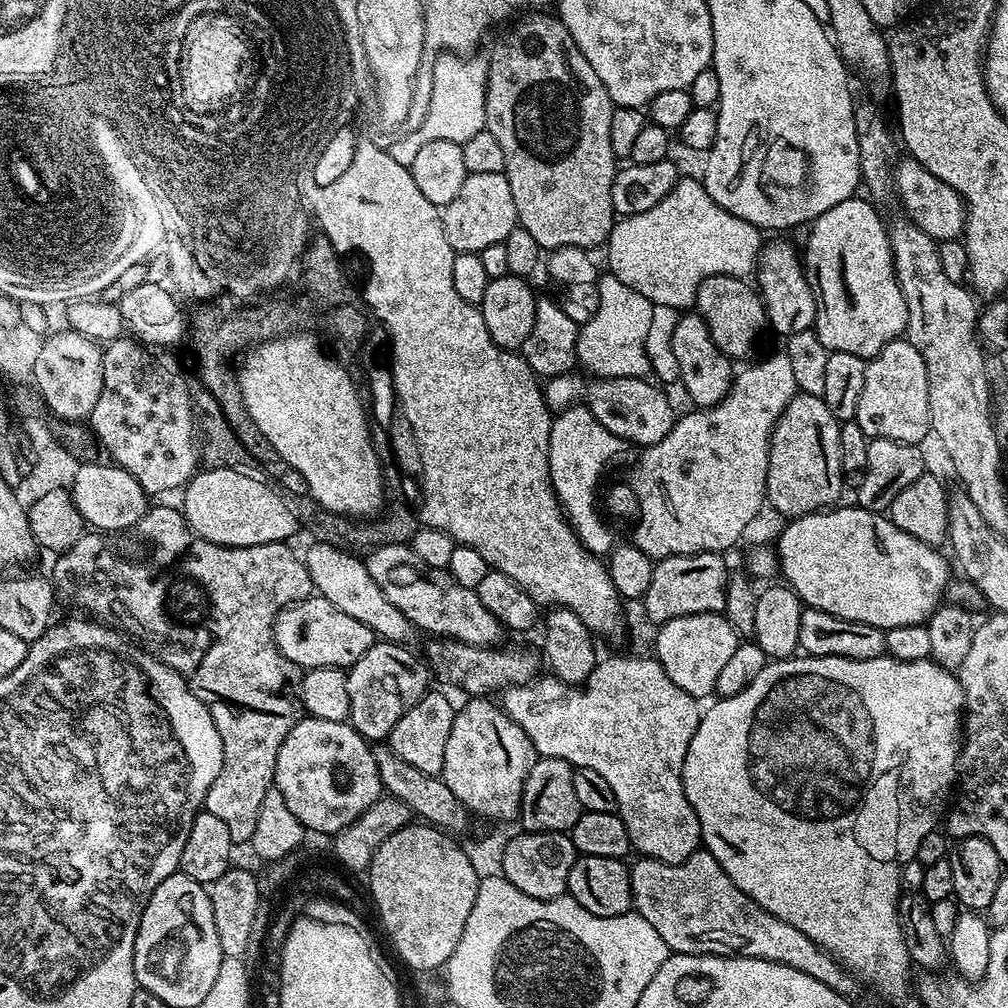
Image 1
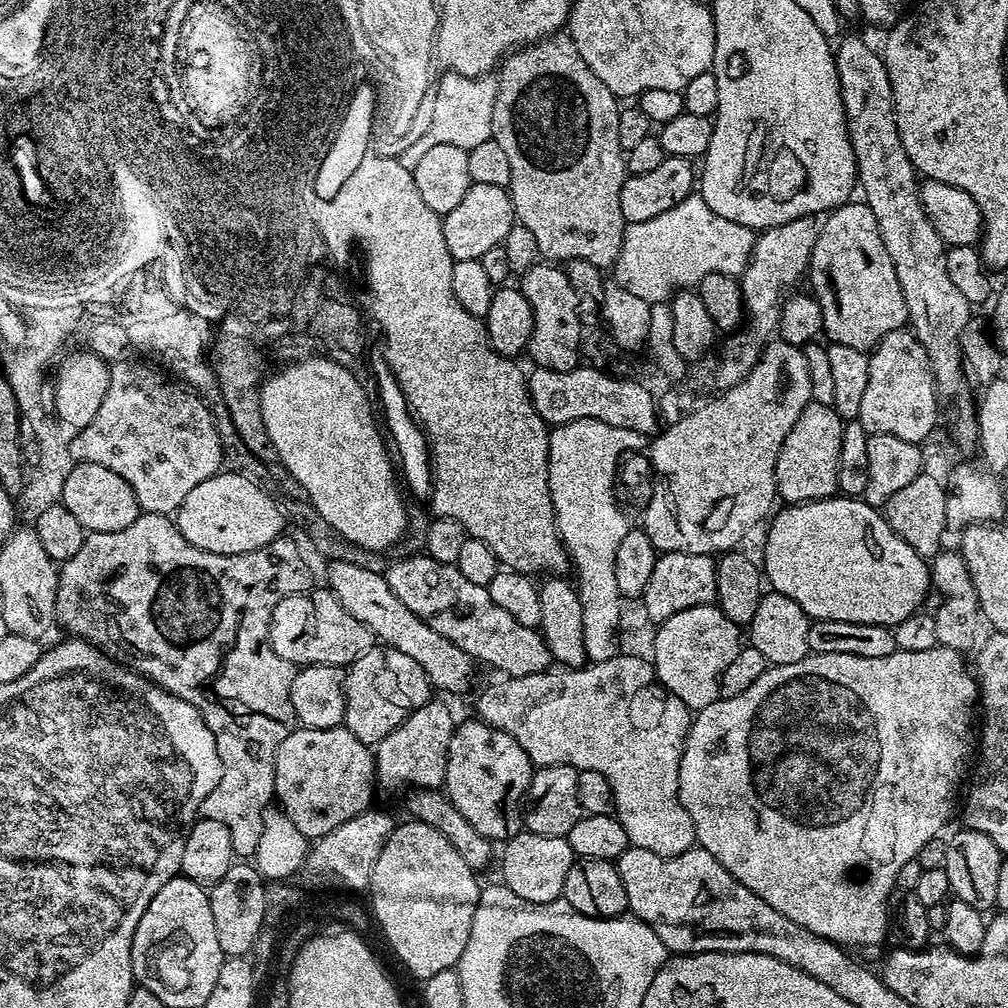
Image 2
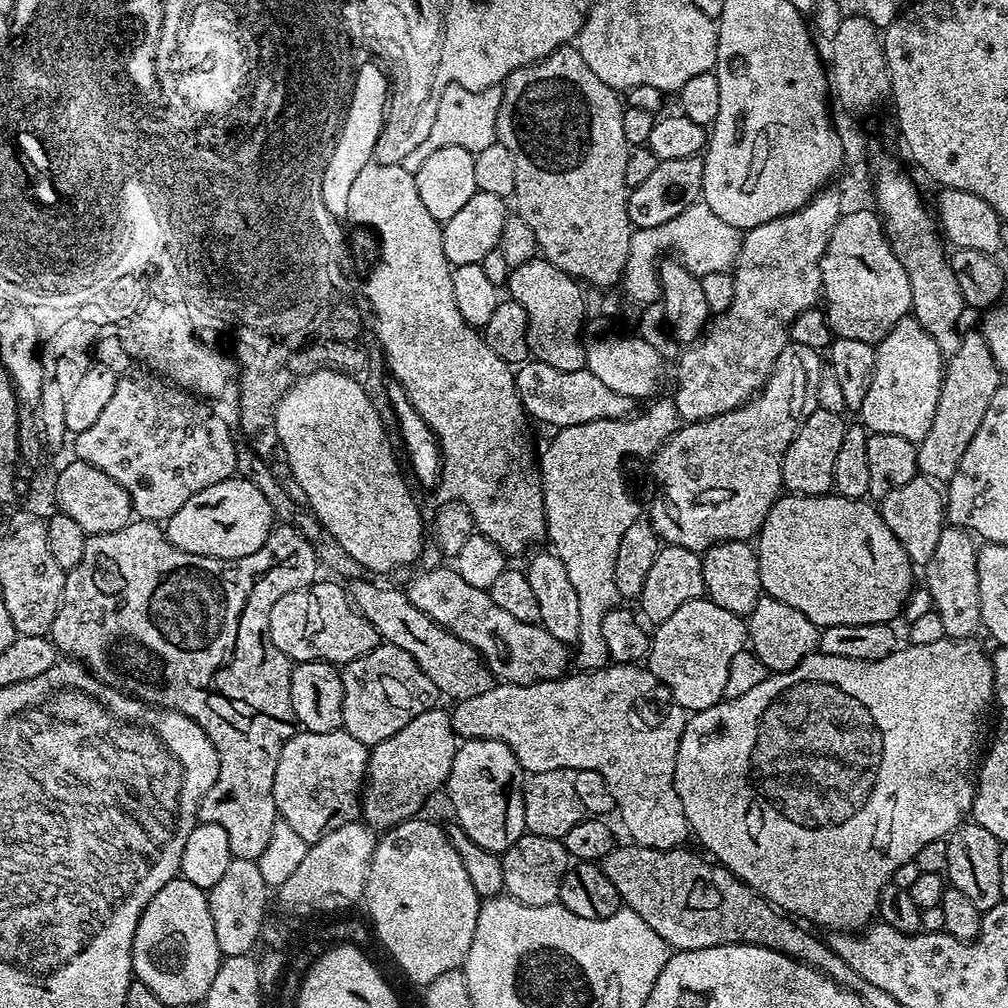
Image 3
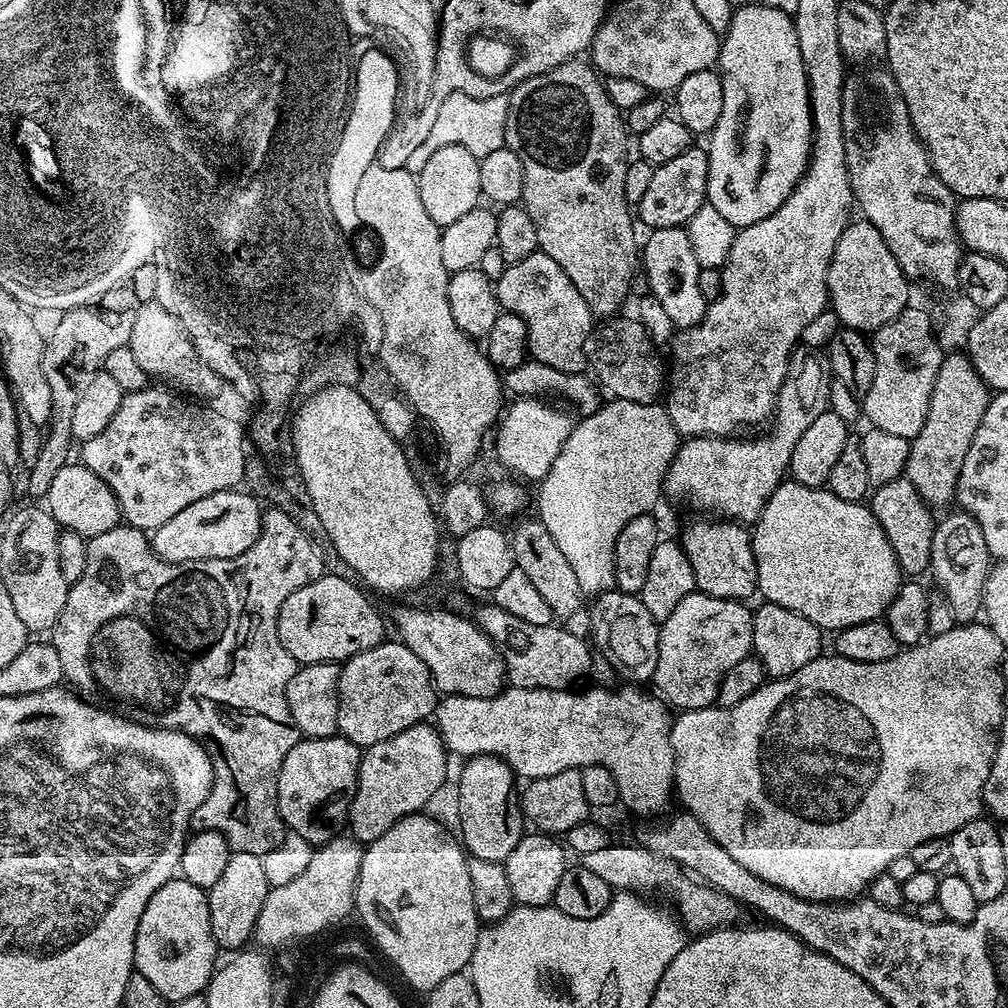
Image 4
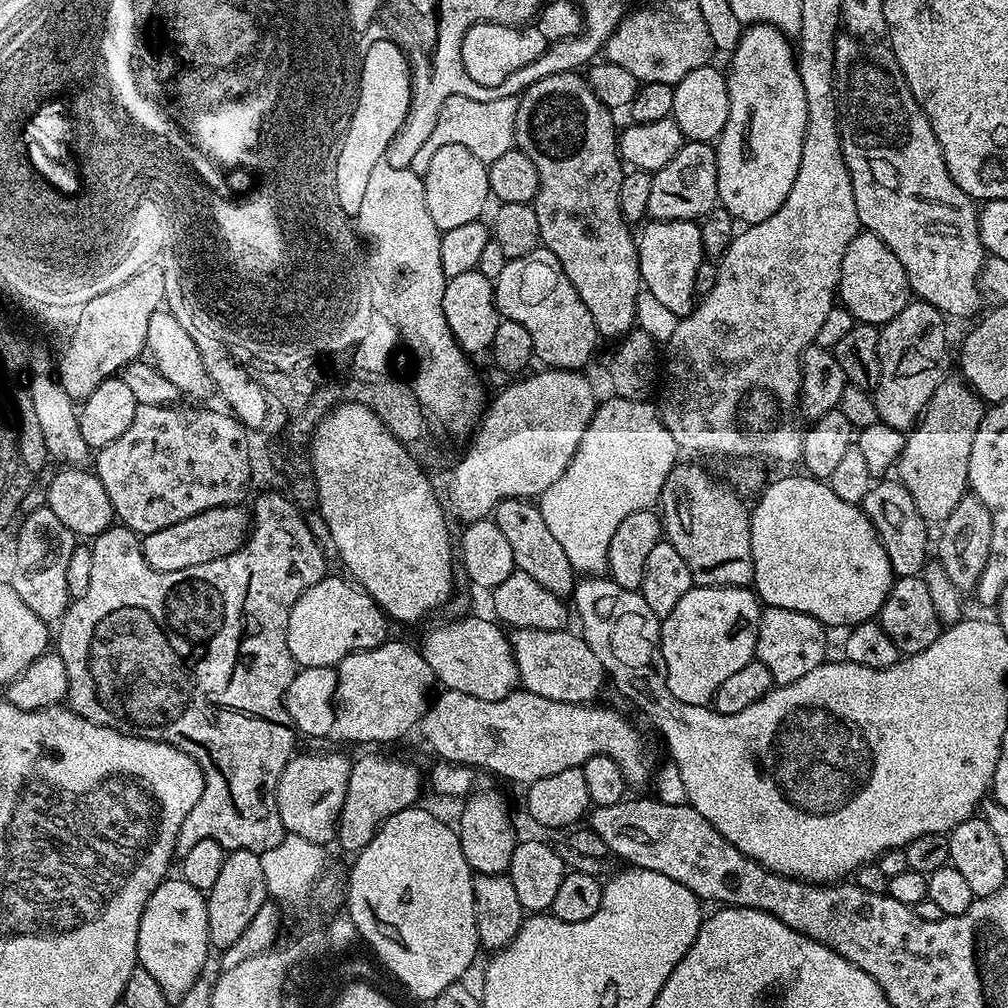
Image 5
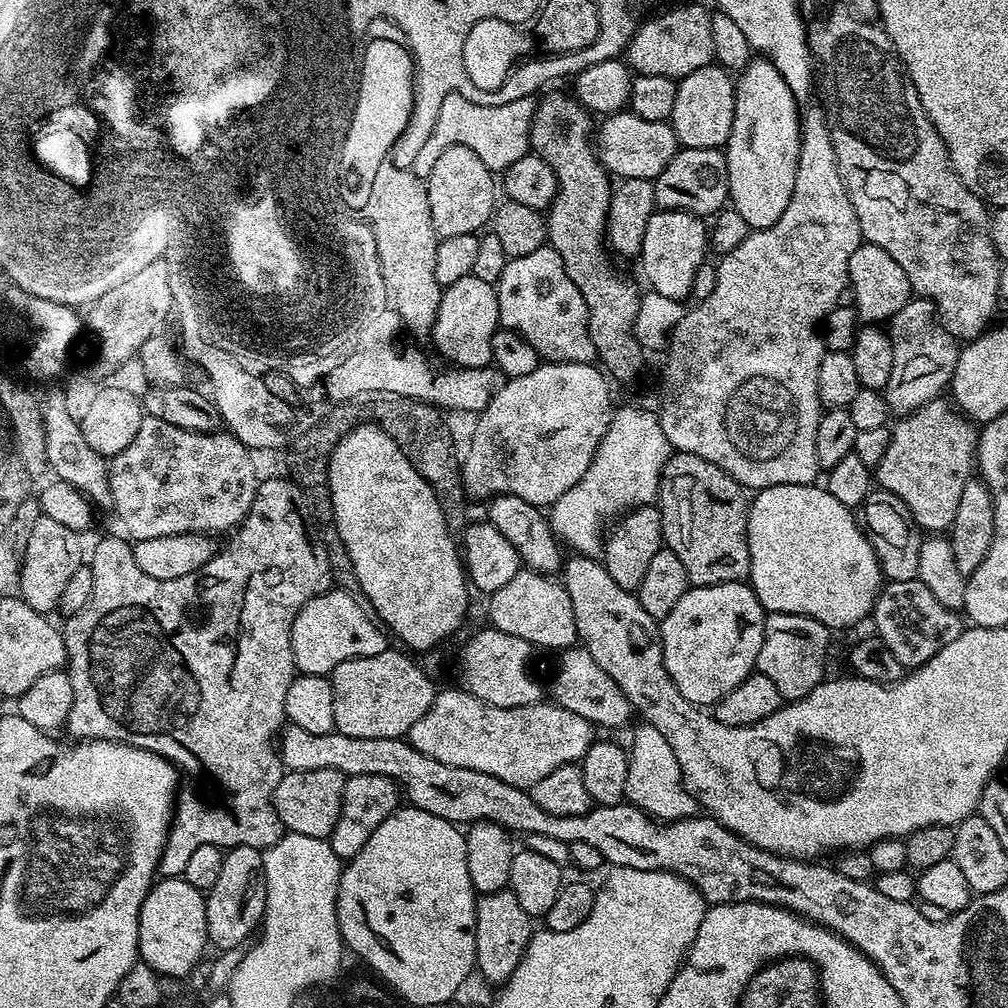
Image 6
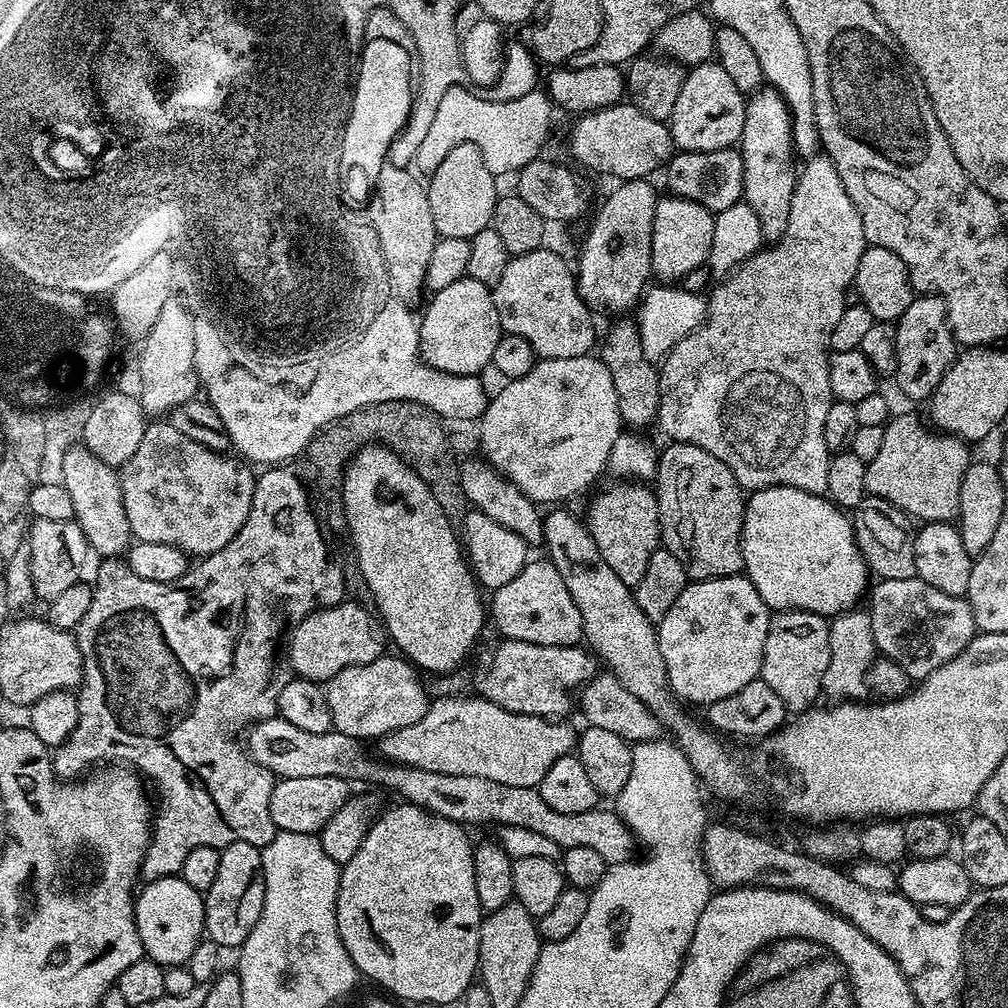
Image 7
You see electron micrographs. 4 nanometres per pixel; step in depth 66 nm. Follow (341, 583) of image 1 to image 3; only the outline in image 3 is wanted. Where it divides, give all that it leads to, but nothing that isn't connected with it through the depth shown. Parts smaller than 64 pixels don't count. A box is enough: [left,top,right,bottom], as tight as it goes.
[350,578,494,702]

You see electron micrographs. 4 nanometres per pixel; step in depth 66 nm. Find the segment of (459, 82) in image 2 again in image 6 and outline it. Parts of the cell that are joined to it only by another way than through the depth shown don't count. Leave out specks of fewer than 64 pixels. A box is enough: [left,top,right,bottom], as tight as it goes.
[410,92,533,181]

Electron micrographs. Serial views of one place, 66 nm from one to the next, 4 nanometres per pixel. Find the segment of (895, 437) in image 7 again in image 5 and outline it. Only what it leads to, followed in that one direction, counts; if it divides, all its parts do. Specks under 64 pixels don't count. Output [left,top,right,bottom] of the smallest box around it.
[894,374,985,525]

